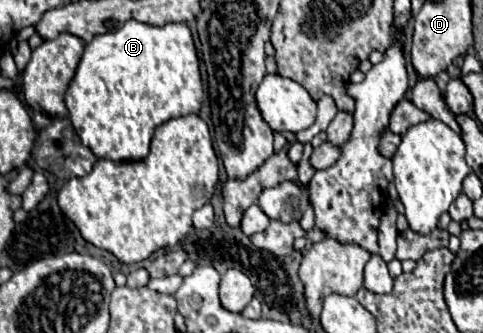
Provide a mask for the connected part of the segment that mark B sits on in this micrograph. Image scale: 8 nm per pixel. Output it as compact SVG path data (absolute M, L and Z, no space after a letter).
M127 20L117 32L95 36L89 44L85 44L85 52L65 94L65 102L73 128L77 130L81 142L89 146L97 158L109 158L117 162L143 160L147 156L153 130L159 124L171 118L199 114L201 110L203 82L191 30L187 24L167 24L157 28L137 20Z

